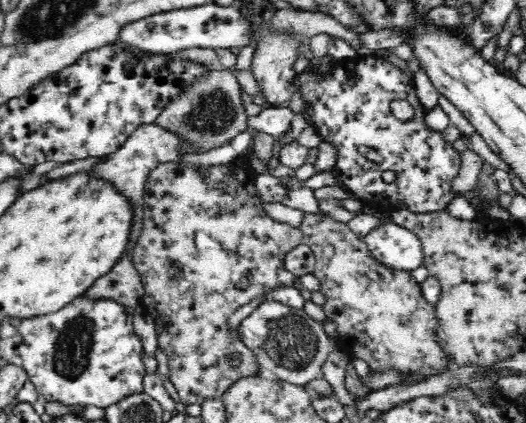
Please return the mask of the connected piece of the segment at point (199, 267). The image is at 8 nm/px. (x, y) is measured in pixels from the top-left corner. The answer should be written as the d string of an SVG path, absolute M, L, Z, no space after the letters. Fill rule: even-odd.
M240 157L229 164L219 164L219 166L211 166L207 168L191 168L191 166L185 166L181 162L167 162L154 168L152 172L149 172L149 177L144 185L142 195L142 228L137 236L137 240L134 242L133 254L131 261L139 271L141 275L141 281L145 288L145 294L155 298L155 304L157 304L157 312L160 318L165 318L165 322L183 322L183 326L179 326L179 332L173 332L169 330L167 334L167 346L175 352L169 352L169 370L171 370L171 378L169 382L176 388L180 401L189 406L189 404L201 404L204 398L220 398L221 394L225 392L226 388L229 388L230 384L233 384L235 380L239 380L241 377L251 376L253 374L253 368L257 365L255 362L255 355L251 352L239 339L233 334L229 337L229 327L227 327L227 319L239 306L243 304L249 304L253 302L255 298L262 296L271 296L276 290L281 288L293 288L295 284L301 282L301 276L291 272L285 264L286 256L294 248L297 248L300 244L304 243L304 234L298 227L293 227L291 224L281 223L272 217L269 217L269 213L265 211L265 202L259 189L257 189L257 172L250 166L250 162L247 158ZM237 354L239 356L239 362L237 366L231 364L231 356Z

